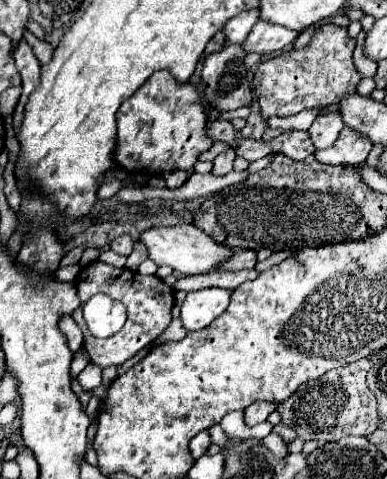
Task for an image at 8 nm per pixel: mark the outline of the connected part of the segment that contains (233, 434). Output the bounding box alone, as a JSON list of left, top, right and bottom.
[222,410,272,440]

